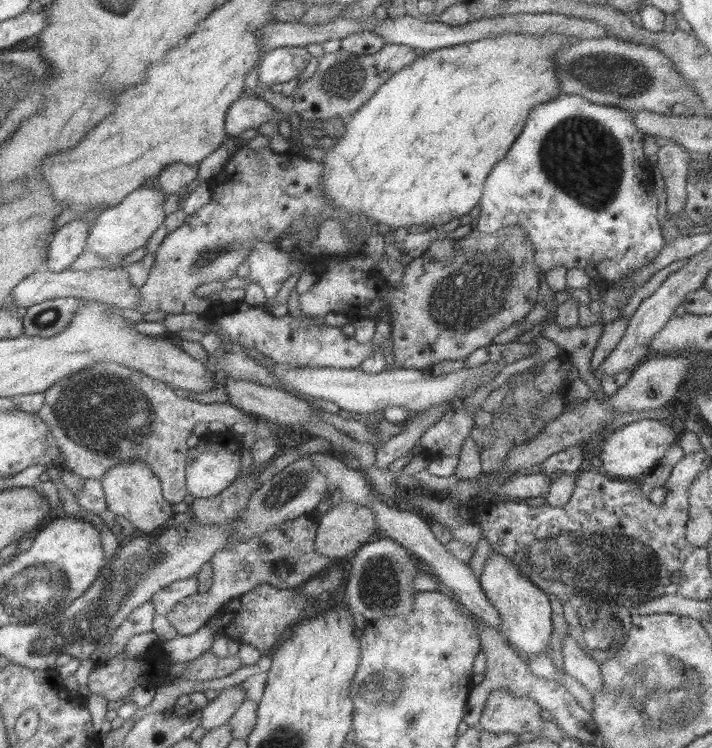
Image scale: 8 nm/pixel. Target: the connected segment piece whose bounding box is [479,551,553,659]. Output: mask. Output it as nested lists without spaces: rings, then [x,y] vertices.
[[[494,551],[485,560],[479,581],[486,596],[502,617],[500,632],[507,642],[526,659],[544,653],[546,646],[551,644],[553,634],[549,594],[536,586],[523,572],[520,572],[516,564],[507,556]]]

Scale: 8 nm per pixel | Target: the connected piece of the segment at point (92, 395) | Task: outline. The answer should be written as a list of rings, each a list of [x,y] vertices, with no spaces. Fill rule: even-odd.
[[[107,360],[91,364],[47,388],[38,414],[57,440],[66,469],[84,479],[101,481],[111,468],[141,460],[163,483],[166,502],[174,505],[189,494],[185,479],[189,452],[186,441],[193,434],[194,425],[218,420],[231,428],[237,422],[258,418],[228,402],[202,404],[179,397],[175,391],[161,380]]]

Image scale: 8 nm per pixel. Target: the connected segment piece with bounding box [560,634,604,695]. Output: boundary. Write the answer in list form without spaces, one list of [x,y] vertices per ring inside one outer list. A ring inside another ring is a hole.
[[[563,634],[561,642],[560,649],[562,649],[562,657],[564,657],[562,664],[564,672],[572,678],[576,678],[578,684],[586,688],[590,694],[602,692],[604,683],[602,683],[599,664],[586,652],[582,652],[582,648],[576,644],[570,634]]]

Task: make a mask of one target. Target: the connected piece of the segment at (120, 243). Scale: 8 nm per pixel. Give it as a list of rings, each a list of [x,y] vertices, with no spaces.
[[[142,186],[128,196],[118,206],[104,210],[97,220],[93,222],[88,233],[86,249],[110,262],[116,257],[124,258],[132,251],[147,246],[150,237],[164,225],[166,210],[164,202],[167,194],[162,186]]]

